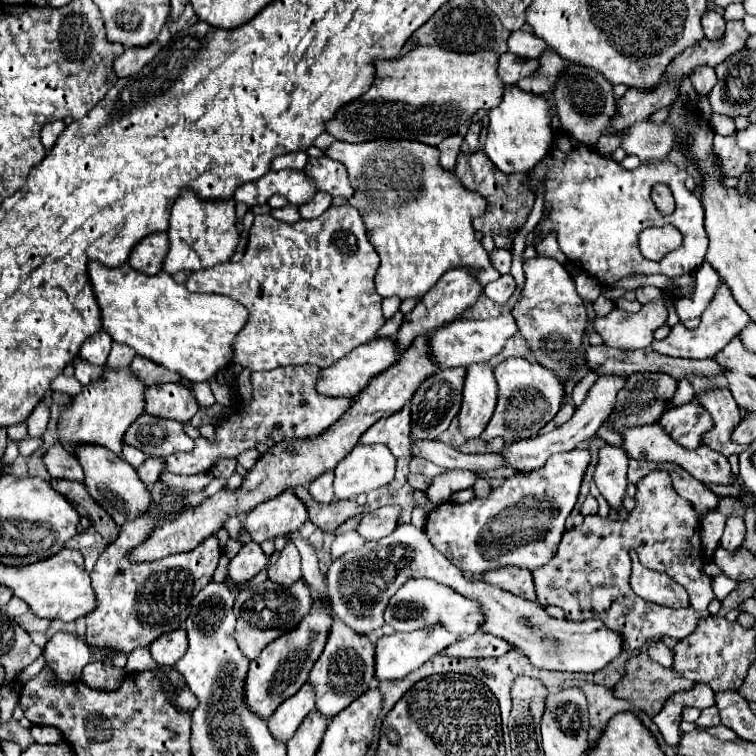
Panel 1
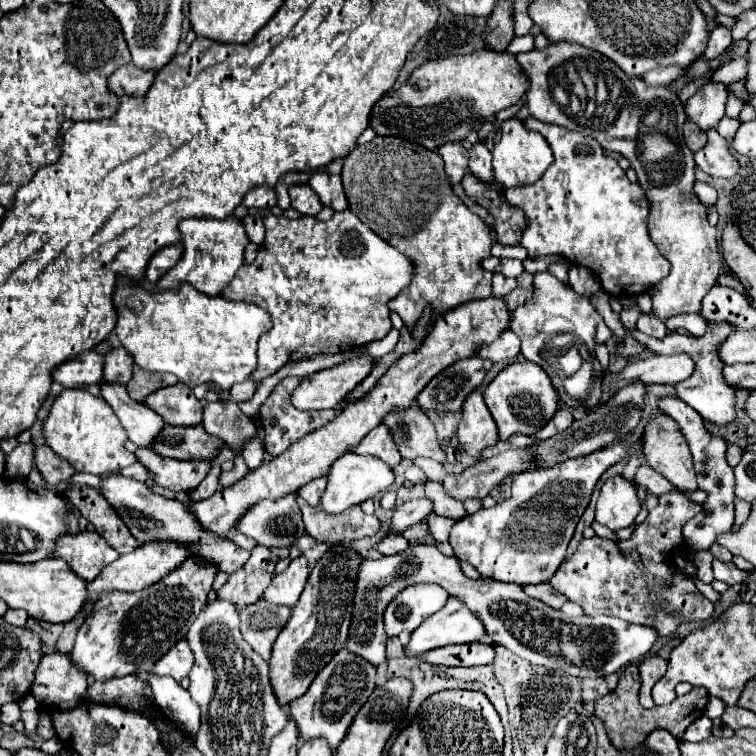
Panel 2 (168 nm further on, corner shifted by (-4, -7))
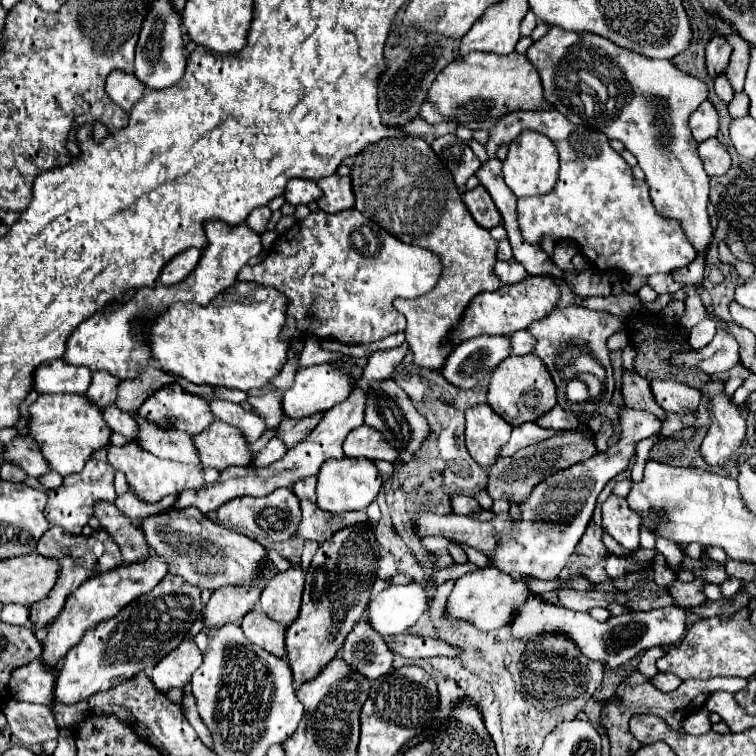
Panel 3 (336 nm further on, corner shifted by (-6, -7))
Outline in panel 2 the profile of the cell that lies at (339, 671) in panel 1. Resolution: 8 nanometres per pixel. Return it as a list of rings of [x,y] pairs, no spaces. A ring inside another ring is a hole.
[[[342,648],[326,664],[326,668],[318,672],[308,692],[300,700],[294,700],[290,704],[290,716],[296,720],[300,736],[304,740],[322,736],[328,740],[330,748],[336,748],[342,742],[354,716],[358,714],[358,710],[364,706],[364,702],[372,694],[376,686],[374,676],[376,676],[374,664],[368,664],[368,660],[364,660],[362,656],[356,656],[354,652],[348,652],[346,648]]]

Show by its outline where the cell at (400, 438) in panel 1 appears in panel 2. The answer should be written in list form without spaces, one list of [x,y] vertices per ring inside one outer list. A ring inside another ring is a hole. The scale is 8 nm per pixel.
[[[384,424],[376,426],[376,428],[356,446],[354,452],[378,456],[378,458],[384,460],[390,468],[398,466],[400,460],[402,460],[400,452],[396,452],[396,444],[392,444],[392,436],[388,436],[388,428],[384,428]]]

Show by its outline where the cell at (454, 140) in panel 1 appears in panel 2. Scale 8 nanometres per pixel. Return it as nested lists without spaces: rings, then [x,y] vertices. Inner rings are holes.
[[[448,142],[438,148],[438,154],[444,158],[444,168],[452,184],[458,184],[468,170],[468,150],[460,142]]]

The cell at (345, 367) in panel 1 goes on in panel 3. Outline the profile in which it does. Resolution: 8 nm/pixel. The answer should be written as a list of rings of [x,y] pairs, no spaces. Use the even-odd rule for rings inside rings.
[[[328,364],[302,368],[296,372],[294,386],[290,390],[286,390],[282,396],[282,412],[284,412],[284,416],[290,416],[294,420],[302,420],[312,414],[322,414],[328,408],[332,408],[334,404],[340,404],[342,400],[346,400],[346,396],[350,396],[350,388],[352,388],[352,380],[344,372],[340,372]]]

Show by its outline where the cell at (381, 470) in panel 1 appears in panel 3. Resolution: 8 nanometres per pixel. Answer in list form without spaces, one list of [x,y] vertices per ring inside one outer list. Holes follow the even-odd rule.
[[[340,458],[326,460],[318,472],[318,508],[326,512],[350,512],[350,510],[366,510],[368,504],[376,498],[382,486],[382,476],[378,474],[372,460],[366,458]]]

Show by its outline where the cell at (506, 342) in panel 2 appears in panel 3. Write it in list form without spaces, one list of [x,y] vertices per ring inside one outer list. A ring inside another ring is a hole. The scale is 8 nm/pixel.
[[[528,330],[514,332],[510,336],[510,342],[512,342],[512,354],[530,354],[534,350],[534,338],[530,336]]]

